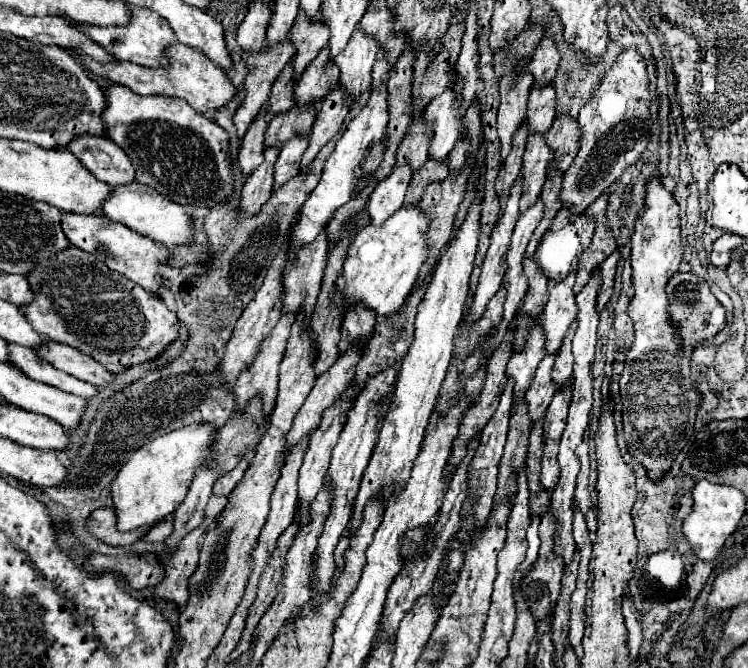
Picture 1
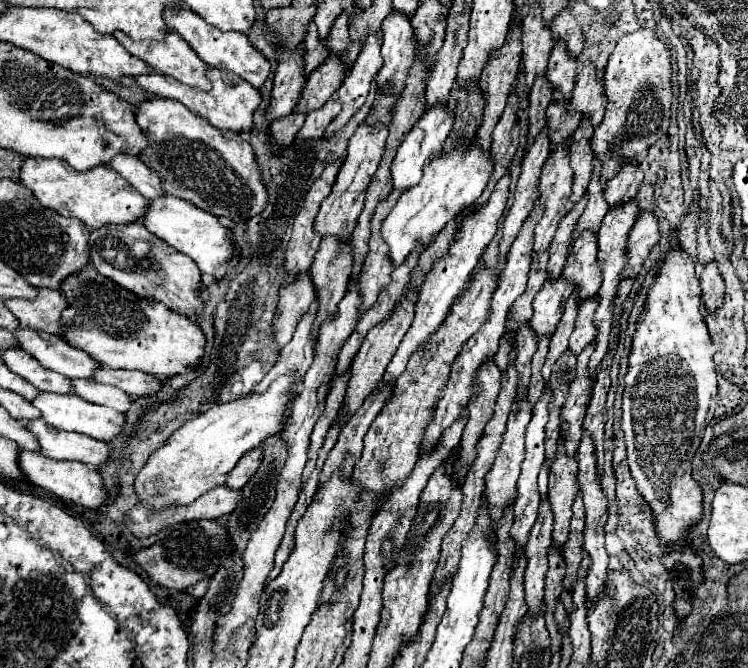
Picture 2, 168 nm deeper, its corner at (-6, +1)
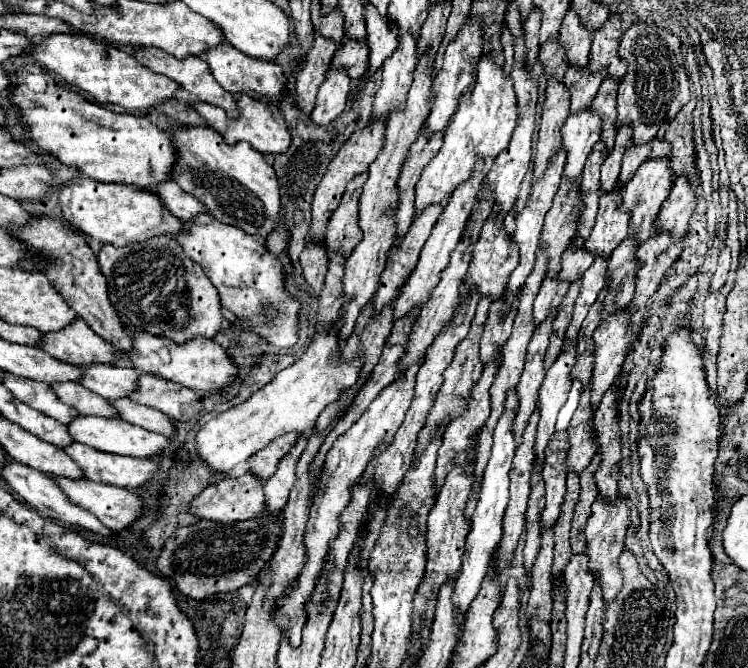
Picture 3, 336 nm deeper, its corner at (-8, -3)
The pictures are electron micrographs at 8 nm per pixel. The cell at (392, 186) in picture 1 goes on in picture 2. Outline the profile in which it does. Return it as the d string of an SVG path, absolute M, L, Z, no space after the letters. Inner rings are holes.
M435 106L435 108L427 110L419 118L419 122L415 122L415 126L411 128L411 132L407 134L407 138L399 146L397 156L393 160L393 166L391 166L391 184L393 184L393 190L399 190L399 188L409 190L409 188L413 188L413 186L419 184L419 180L423 176L423 166L429 160L439 158L439 154L443 152L443 144L445 144L445 140L449 136L451 124L453 124L453 112L449 112L445 106Z

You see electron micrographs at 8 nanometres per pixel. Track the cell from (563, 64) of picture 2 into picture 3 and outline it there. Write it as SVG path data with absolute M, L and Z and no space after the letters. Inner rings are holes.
M569 8L563 18L563 24L559 30L559 40L561 40L561 44L565 44L567 58L571 64L575 64L575 66L589 64L589 50L591 50L593 34L581 24L579 14L573 8Z

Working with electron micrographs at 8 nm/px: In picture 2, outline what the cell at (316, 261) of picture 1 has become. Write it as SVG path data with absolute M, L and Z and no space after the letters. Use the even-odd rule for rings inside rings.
M383 102L383 106L379 106L379 110L371 110L371 114L363 122L363 126L359 126L359 130L355 130L355 134L353 134L353 138L349 142L349 148L347 148L347 158L343 160L343 166L341 166L341 170L337 174L333 190L325 198L325 202L321 204L321 210L319 210L317 218L315 218L315 232L321 238L323 236L335 236L341 242L347 242L347 238L351 236L351 230L355 226L355 218L359 216L359 208L363 208L367 182L375 174L375 170L379 166L379 158L383 154L389 120L391 120L391 112L387 110L387 102ZM377 116L383 118L383 126L381 126L381 130L375 130L375 134L371 134L371 130L367 130L365 124L371 122L371 118L377 118Z

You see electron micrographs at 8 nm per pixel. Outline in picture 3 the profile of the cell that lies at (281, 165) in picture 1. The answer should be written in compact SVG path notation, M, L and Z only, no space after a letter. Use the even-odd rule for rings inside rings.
M327 68L325 80L317 90L315 108L311 112L313 122L317 124L329 124L337 114L345 110L345 100L351 92L351 78L343 68L331 70Z

